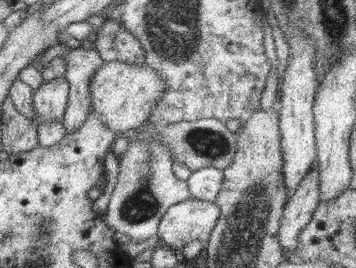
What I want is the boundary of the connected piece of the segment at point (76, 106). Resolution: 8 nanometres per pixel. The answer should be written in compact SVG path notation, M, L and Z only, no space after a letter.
M82 46L71 49L62 59L66 64L64 77L70 84L68 105L62 118L67 135L77 132L88 119L88 111L91 107L89 81L97 69L106 62L96 48L84 49Z

